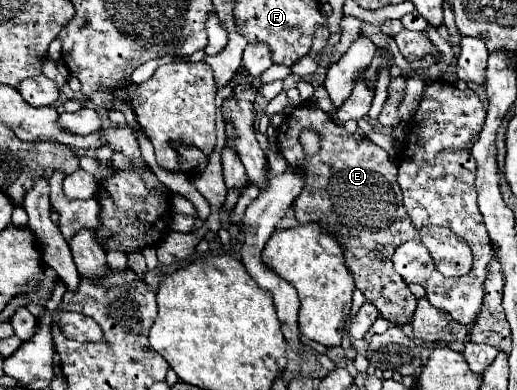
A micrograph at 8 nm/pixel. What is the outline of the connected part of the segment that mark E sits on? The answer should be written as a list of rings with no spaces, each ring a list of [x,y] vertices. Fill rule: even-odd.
[[[303,103],[295,107],[277,129],[277,149],[285,155],[287,165],[303,179],[303,191],[293,203],[297,221],[319,223],[337,237],[357,289],[361,289],[367,301],[379,307],[381,317],[389,319],[393,325],[409,323],[415,311],[415,295],[411,295],[391,261],[401,243],[411,239],[421,241],[429,249],[437,271],[445,277],[461,277],[469,273],[473,261],[471,249],[459,235],[453,235],[453,231],[445,227],[425,227],[423,231],[417,231],[411,225],[409,215],[405,219],[401,189],[397,187],[397,165],[387,151],[371,143],[367,137],[355,141],[351,133],[337,125],[319,107]],[[305,129],[313,129],[321,139],[321,147],[315,155],[307,155],[305,149],[301,149],[299,137]]]

